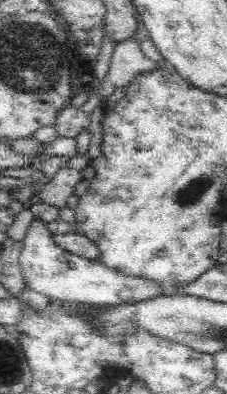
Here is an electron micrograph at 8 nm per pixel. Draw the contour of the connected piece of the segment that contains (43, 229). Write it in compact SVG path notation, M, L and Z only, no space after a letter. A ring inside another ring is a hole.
M37 217L31 222L22 242L19 265L26 282L25 287L32 288L36 292L43 292L53 298L98 306L117 306L127 303L133 305L167 295L163 285L159 285L155 280L148 280L148 277L125 276L123 272L117 272L116 268L107 267L99 260L85 259L69 253L53 241L47 223Z

